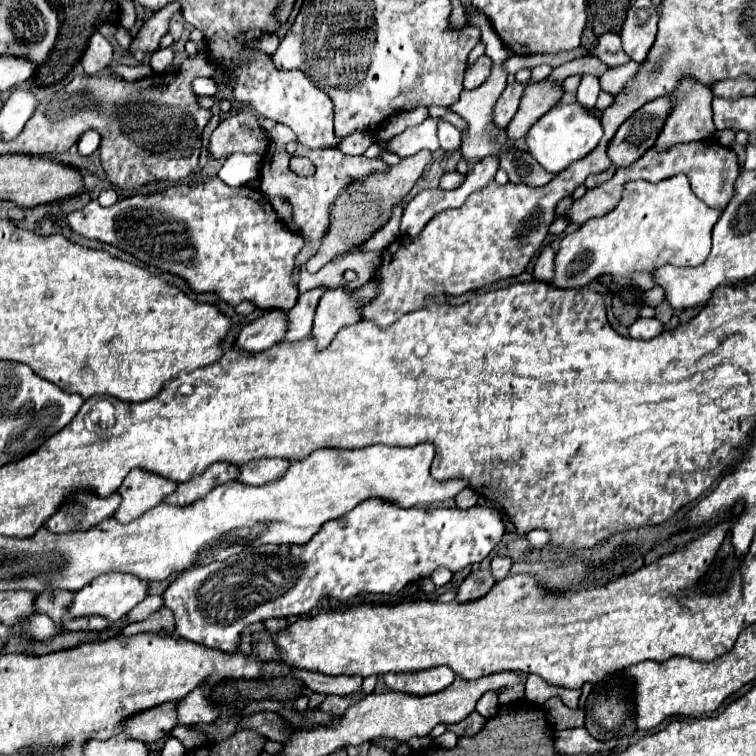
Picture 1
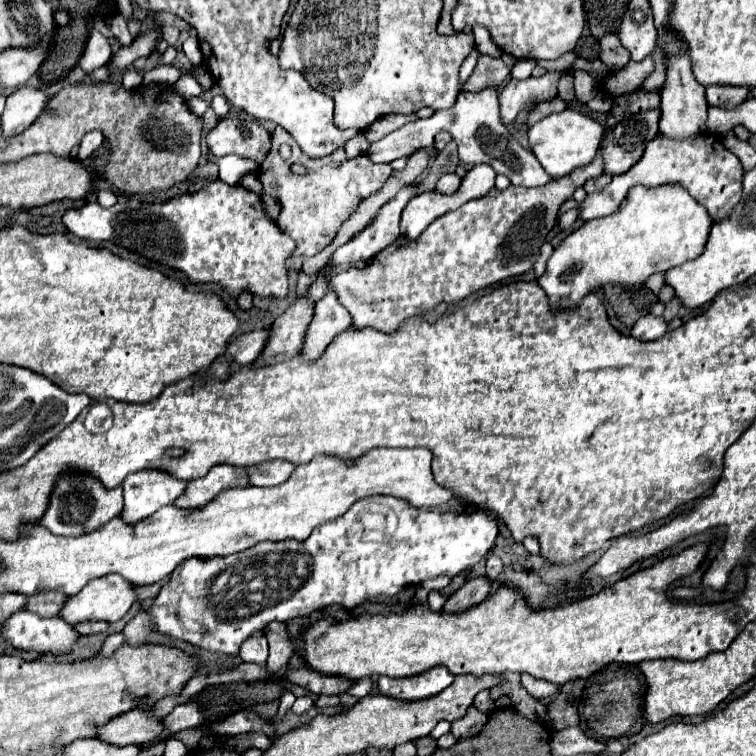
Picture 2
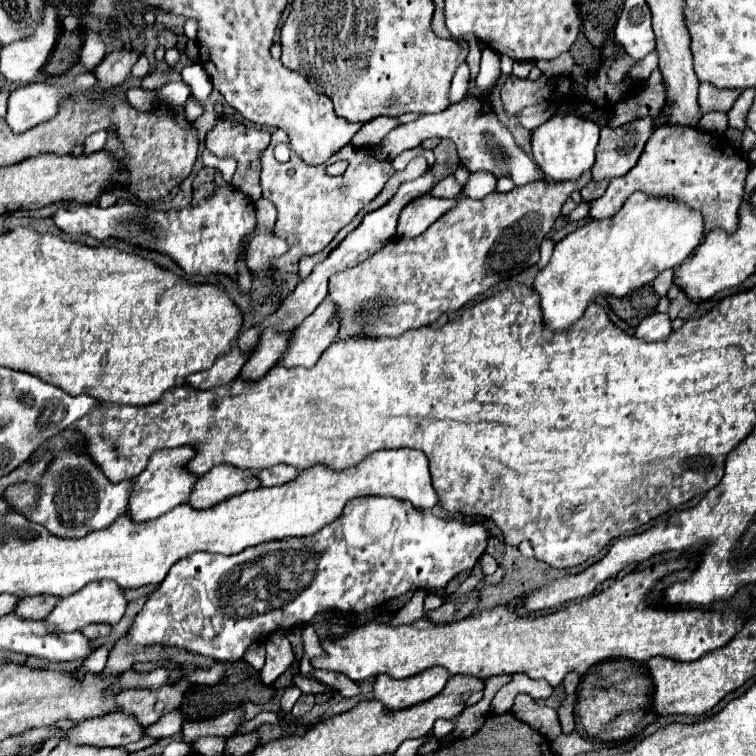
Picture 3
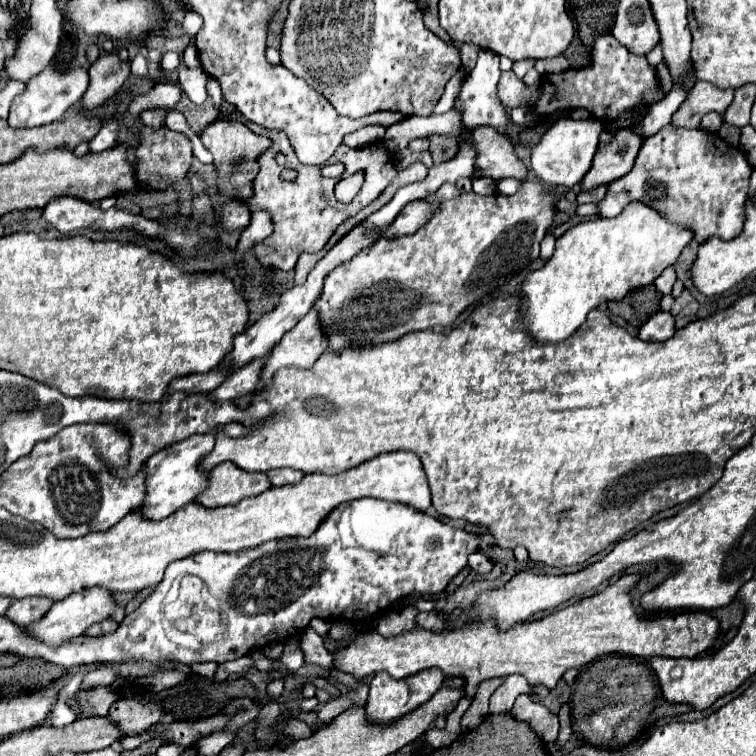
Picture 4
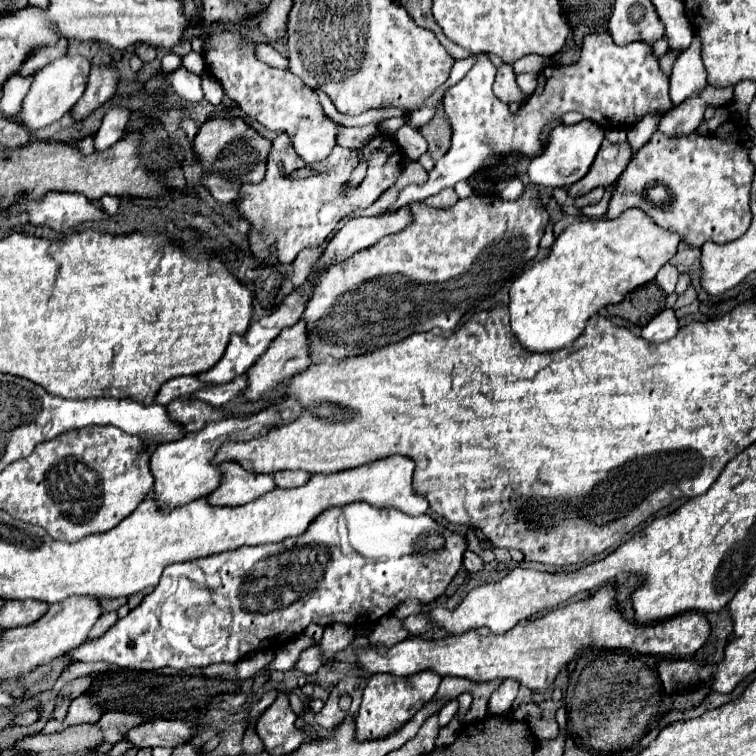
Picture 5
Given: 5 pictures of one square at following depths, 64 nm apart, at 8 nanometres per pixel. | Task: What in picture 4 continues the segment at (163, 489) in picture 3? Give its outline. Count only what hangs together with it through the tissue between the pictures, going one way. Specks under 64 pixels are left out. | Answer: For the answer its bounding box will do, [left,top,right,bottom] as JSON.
[138,432,216,520]

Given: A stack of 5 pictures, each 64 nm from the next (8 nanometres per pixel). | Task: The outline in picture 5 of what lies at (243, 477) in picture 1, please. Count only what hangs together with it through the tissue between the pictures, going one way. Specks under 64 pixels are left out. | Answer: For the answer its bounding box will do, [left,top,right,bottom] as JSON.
[274,470,310,488]

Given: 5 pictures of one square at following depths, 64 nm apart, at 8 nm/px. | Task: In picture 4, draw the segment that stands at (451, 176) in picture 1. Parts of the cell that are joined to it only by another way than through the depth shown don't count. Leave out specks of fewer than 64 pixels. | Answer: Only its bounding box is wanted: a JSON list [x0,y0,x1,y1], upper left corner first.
[426,184,460,202]

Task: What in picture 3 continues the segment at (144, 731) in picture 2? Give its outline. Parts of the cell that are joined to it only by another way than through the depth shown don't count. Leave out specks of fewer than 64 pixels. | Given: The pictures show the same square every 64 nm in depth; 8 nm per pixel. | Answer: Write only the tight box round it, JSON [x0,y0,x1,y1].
[64,712,144,746]

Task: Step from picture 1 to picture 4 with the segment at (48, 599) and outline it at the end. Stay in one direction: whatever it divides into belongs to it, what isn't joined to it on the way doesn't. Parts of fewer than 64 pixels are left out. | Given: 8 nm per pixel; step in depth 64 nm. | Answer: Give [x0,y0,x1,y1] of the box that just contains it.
[6,598,54,626]

